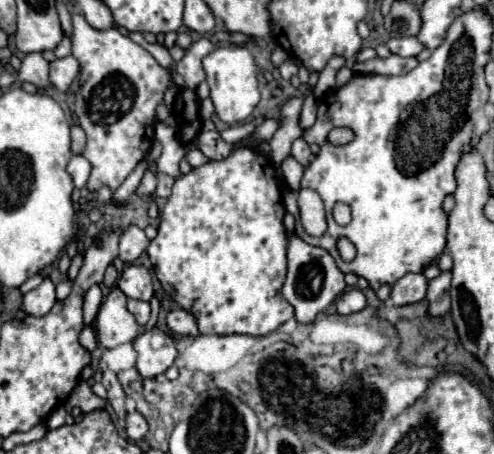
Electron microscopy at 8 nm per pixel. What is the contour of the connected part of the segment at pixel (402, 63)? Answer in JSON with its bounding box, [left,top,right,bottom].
[354,55,418,75]

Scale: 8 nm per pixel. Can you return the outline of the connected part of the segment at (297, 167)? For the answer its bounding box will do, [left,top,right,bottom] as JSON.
[282,157,304,191]

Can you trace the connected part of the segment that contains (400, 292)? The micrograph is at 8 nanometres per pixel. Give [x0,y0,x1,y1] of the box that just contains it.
[390,273,428,305]

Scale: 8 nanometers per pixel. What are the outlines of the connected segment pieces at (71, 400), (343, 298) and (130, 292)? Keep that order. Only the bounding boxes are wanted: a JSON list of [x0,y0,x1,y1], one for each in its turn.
[[66,381,104,413],[336,289,366,315],[118,265,154,301]]

